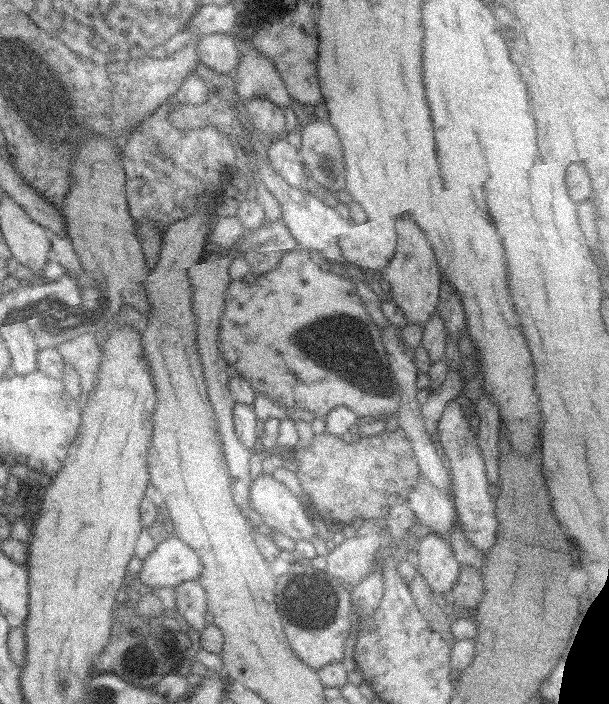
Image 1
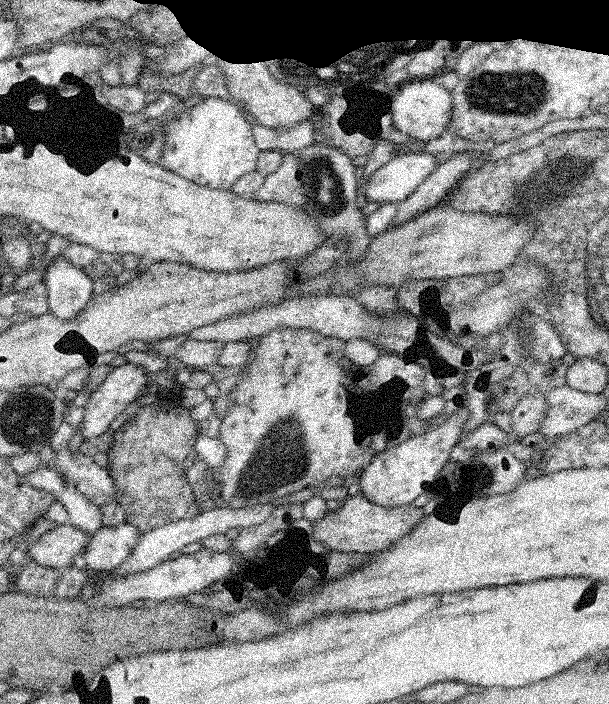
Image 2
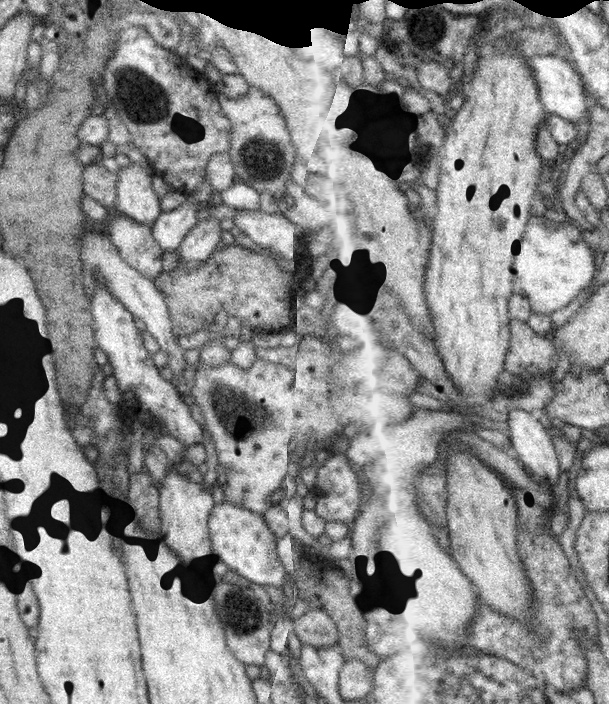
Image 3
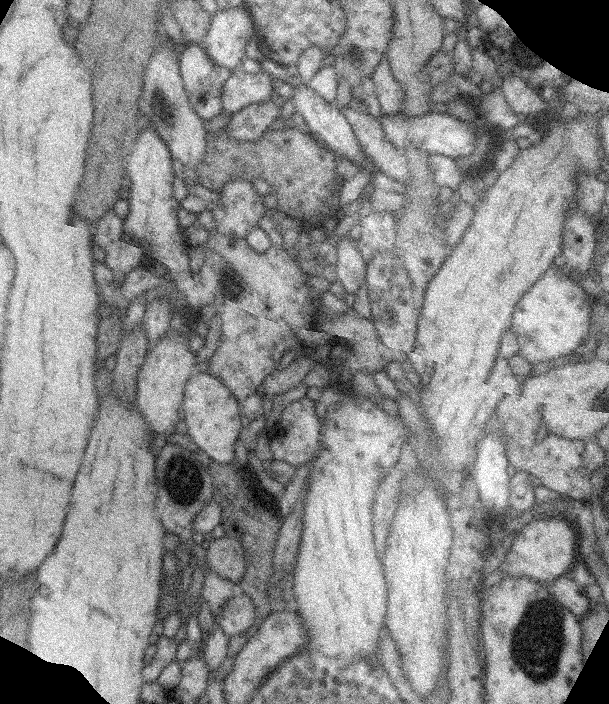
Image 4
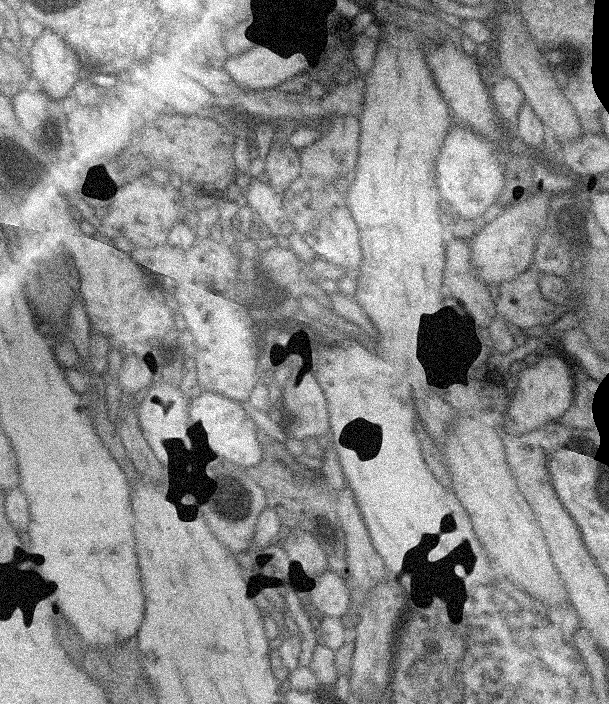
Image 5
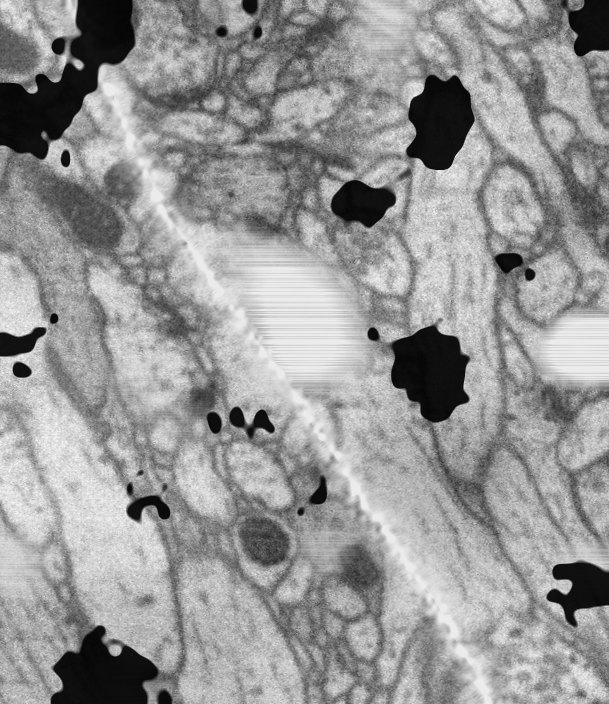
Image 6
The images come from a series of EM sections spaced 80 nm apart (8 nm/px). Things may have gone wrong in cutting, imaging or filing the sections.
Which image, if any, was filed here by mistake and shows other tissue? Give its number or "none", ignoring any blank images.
none

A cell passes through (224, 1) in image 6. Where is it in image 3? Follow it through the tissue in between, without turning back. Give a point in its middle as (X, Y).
(260, 151)

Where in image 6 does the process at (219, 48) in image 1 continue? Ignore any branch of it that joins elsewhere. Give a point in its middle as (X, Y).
(362, 636)

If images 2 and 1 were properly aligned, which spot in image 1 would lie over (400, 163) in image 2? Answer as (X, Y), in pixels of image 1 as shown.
(13, 242)

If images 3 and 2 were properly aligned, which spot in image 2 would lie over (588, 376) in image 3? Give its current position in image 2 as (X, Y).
(324, 120)

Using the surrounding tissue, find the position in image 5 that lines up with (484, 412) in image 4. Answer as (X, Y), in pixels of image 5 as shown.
(433, 288)

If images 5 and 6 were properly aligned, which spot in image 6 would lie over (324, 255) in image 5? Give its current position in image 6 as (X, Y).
(378, 292)

